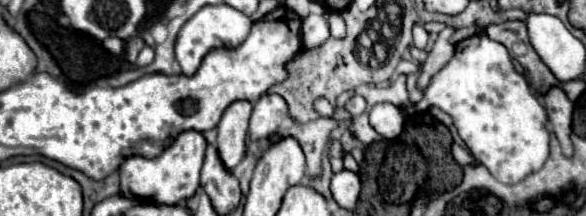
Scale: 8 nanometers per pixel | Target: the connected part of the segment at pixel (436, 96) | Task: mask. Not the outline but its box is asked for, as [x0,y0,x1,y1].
[414,34,550,184]

